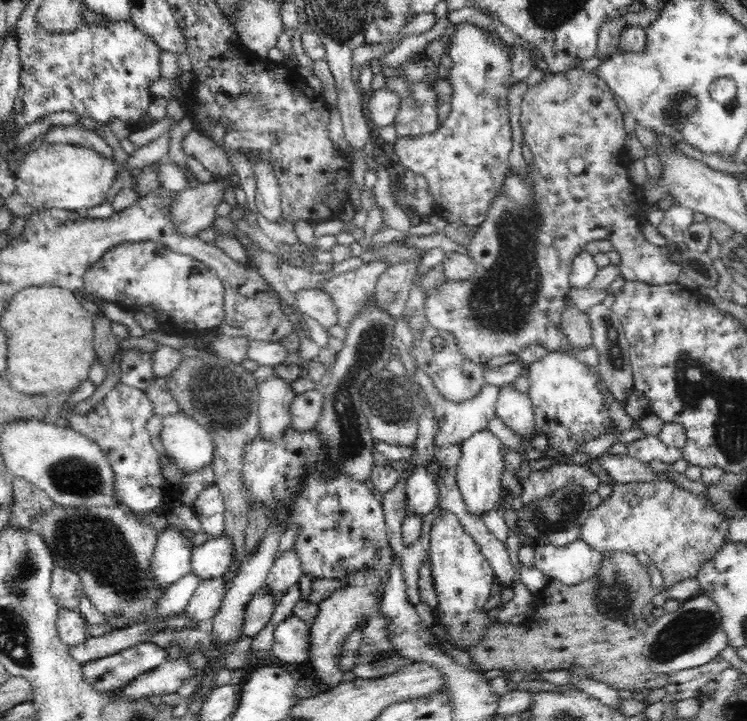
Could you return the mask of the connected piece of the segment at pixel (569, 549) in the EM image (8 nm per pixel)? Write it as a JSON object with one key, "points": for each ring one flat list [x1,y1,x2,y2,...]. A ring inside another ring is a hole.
{"points":[[576,539,574,542,563,547,554,545,535,545,535,568,538,568,544,576,550,579,556,578,562,584,575,585,592,576,596,576,602,564,602,553,594,550,582,539]]}

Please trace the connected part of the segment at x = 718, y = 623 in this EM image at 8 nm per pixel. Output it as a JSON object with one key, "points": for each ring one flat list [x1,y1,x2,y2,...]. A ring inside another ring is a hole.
{"points":[[704,593,682,601,675,611,665,612,644,631,644,657,649,661,653,672,666,676,672,676,680,670,704,666,729,646,720,607]]}

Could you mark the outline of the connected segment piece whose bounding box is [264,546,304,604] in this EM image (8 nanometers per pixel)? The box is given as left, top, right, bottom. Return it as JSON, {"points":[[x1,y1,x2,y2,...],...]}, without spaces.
{"points":[[293,546,274,561,266,582,264,582,264,587,268,587,272,591,272,595,276,597,276,604,278,604,288,588,297,583,303,574,300,557]]}

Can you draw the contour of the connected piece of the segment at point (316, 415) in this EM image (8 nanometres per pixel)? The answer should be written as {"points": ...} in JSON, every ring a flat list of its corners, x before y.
{"points":[[319,387,297,394,290,406,291,427,298,431,312,431,320,418,323,394]]}

